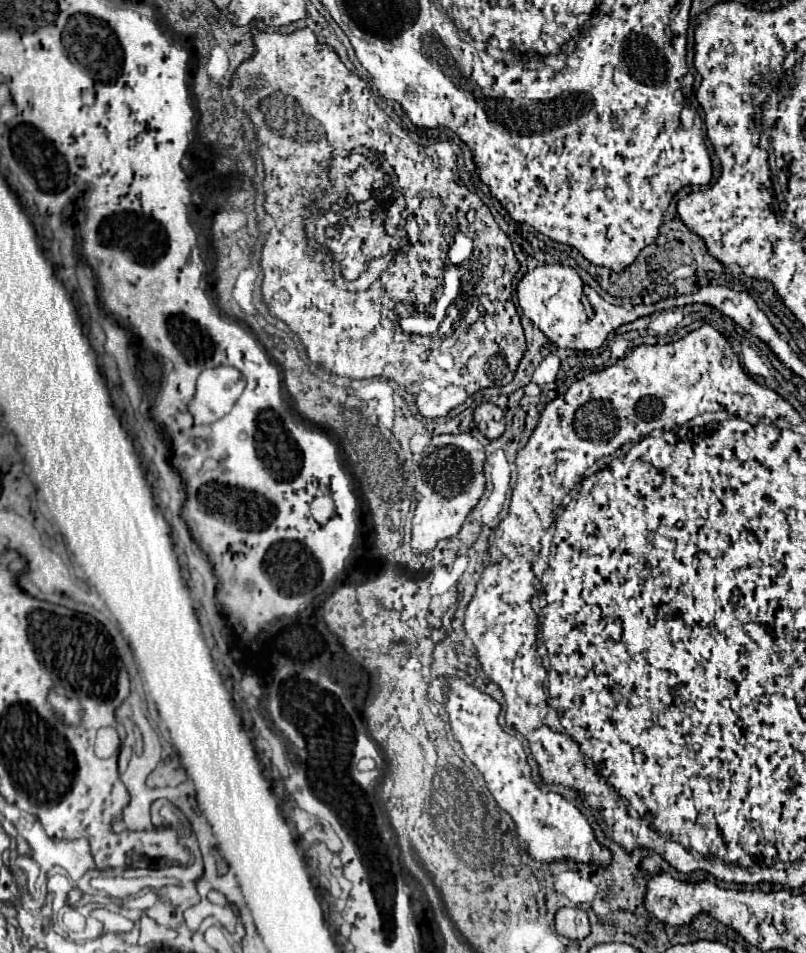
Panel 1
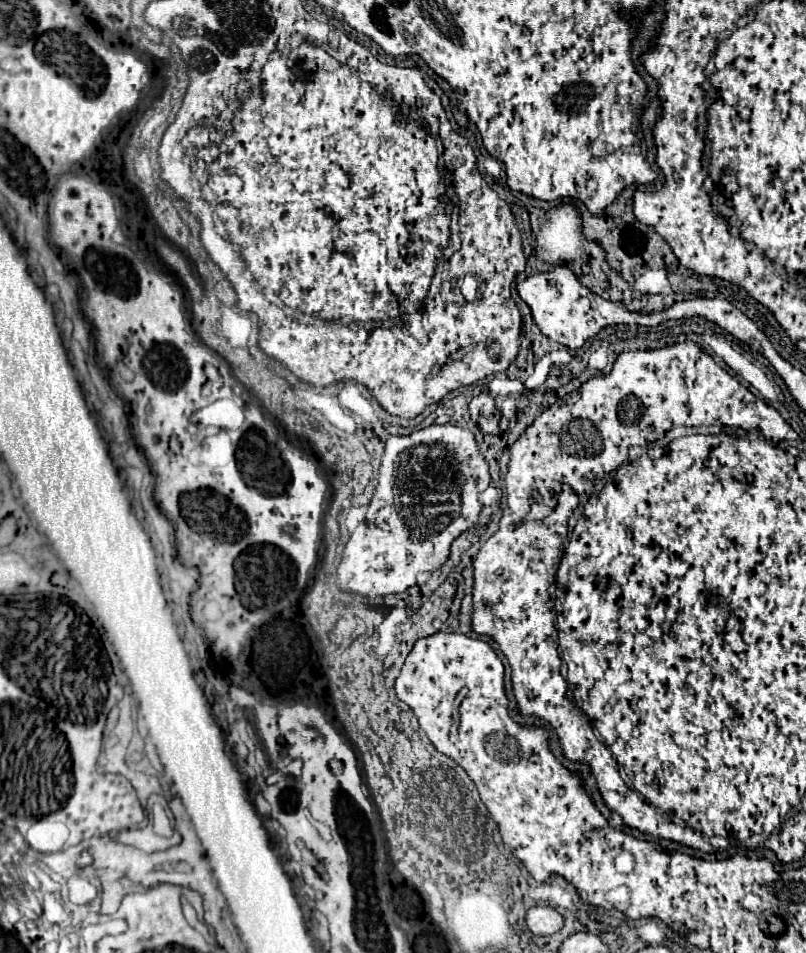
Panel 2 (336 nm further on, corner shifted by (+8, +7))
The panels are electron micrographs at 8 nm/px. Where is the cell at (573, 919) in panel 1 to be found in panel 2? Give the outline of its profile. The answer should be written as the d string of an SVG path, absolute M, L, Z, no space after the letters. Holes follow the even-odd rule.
M535 906L527 912L527 926L533 934L547 936L563 928L563 916L551 906Z

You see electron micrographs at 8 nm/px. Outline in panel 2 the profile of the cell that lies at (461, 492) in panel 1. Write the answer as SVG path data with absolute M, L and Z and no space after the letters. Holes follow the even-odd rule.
M443 424L417 430L409 436L389 436L379 470L379 486L367 508L365 524L359 524L351 534L337 568L339 588L359 596L397 594L411 588L419 572L433 572L443 566L449 558L451 542L477 522L481 512L479 496L489 482L489 466L467 428Z

